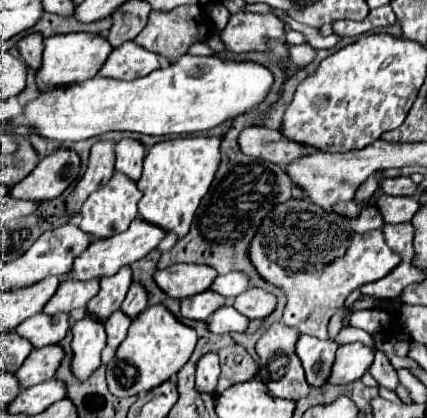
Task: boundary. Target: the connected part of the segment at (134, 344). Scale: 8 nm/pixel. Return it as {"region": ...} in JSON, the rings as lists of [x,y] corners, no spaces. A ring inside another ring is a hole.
{"region":[[[164,304],[148,306],[132,320],[126,340],[118,346],[116,356],[106,364],[110,392],[118,398],[138,396],[140,392],[148,392],[170,380],[192,356],[196,340],[196,330],[182,324]]]}

